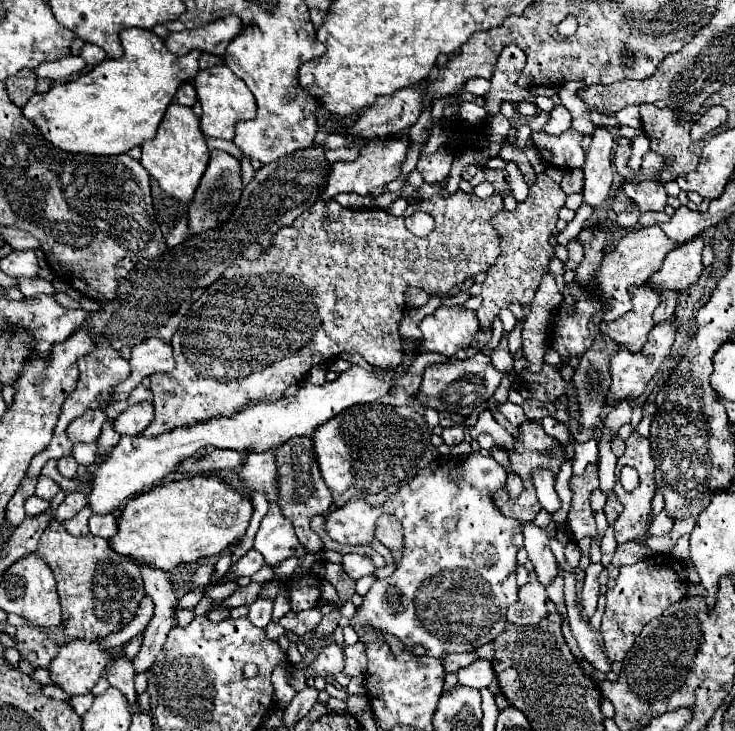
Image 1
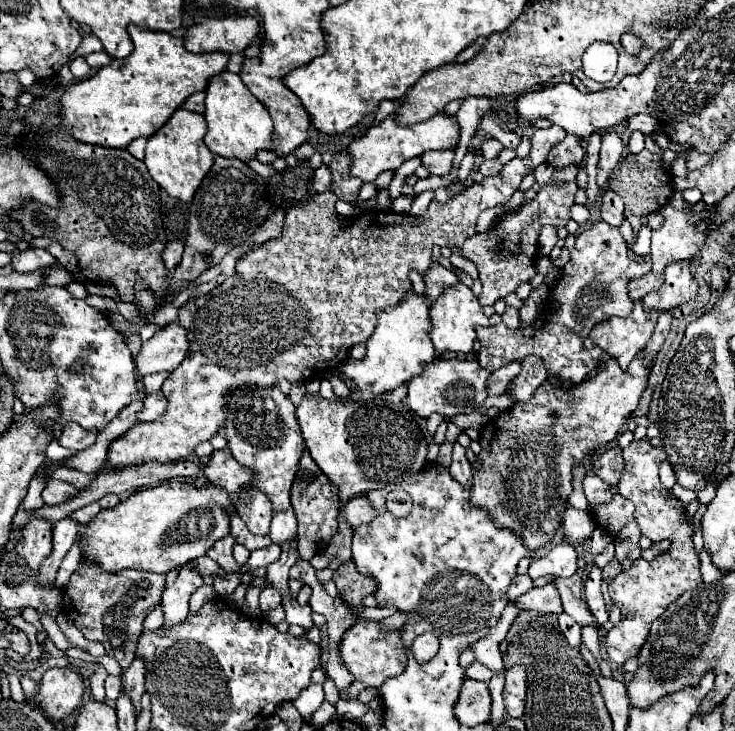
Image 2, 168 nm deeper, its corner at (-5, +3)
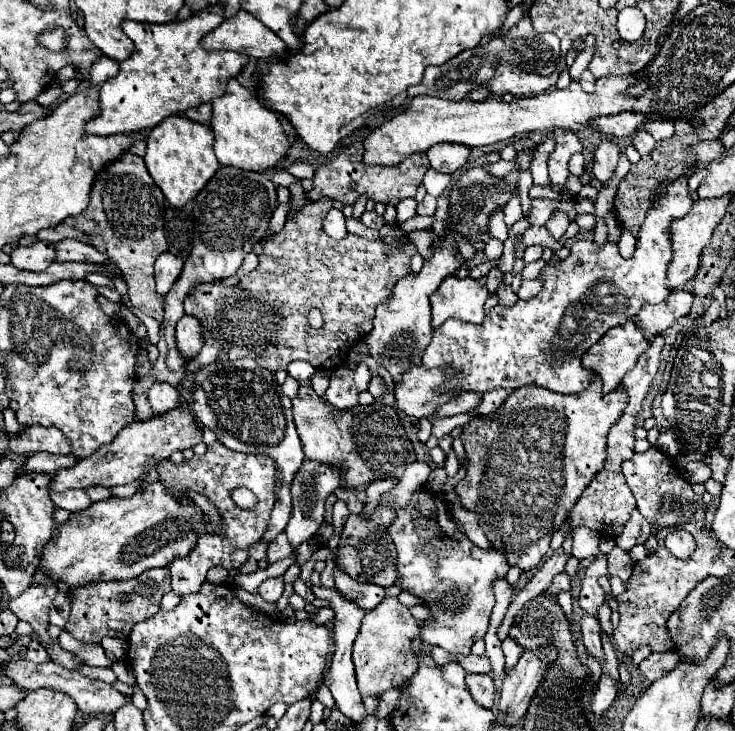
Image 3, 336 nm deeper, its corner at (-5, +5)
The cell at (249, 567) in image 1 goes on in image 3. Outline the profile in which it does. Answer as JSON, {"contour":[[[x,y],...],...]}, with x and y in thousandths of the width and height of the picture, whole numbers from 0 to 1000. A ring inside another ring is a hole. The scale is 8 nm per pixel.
{"contour":[[[382,729],[382,732],[380,732],[374,740],[369,740],[366,748],[363,748],[366,770],[374,770],[374,767],[380,767],[380,765],[388,765],[388,762],[393,762],[396,756],[399,756],[399,748],[393,746],[388,729]]]}

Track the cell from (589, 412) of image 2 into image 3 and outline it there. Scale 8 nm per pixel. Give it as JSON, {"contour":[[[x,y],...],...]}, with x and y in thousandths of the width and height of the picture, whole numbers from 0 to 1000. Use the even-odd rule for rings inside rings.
{"contour":[[[815,518],[782,540],[761,540],[731,527],[717,527],[695,535],[676,562],[649,568],[630,581],[627,603],[635,620],[635,650],[619,663],[619,674],[624,674],[630,694],[652,707],[668,748],[679,751],[695,776],[722,781],[744,759],[752,729],[766,718],[771,702],[804,661],[804,653],[820,642],[826,592],[842,576],[850,554],[853,538],[842,529],[820,540]]]}

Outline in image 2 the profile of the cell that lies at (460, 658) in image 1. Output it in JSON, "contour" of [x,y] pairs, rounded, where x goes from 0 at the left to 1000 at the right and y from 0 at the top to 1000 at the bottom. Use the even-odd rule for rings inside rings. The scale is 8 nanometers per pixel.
{"contour":[[[693,828],[679,852],[663,866],[663,871],[657,871],[652,880],[641,882],[641,891],[646,896],[646,904],[657,907],[660,912],[665,912],[671,921],[687,921],[687,912],[684,912],[684,902],[682,902],[682,891],[679,891],[679,880],[687,874],[690,869],[690,860],[695,858],[695,852],[701,850],[701,844],[706,841],[706,833],[701,828]]]}

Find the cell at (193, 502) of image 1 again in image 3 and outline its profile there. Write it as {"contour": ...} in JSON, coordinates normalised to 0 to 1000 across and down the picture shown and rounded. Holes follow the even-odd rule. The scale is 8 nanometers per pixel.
{"contour":[[[203,661],[186,677],[173,683],[151,680],[146,685],[127,688],[107,702],[97,702],[91,715],[78,718],[78,732],[72,732],[72,737],[59,748],[59,762],[53,765],[45,798],[61,800],[69,795],[78,800],[86,795],[94,806],[99,806],[132,795],[181,792],[205,776],[227,776],[238,762],[249,762],[265,748],[265,735],[271,735],[279,724],[276,707],[279,702],[265,688],[249,691],[238,685],[238,680],[224,674],[219,661]]]}

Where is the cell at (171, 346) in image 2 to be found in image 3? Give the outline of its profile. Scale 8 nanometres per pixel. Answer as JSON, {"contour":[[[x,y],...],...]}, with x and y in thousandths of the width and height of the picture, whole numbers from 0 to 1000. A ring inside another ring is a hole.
{"contour":[[[252,431],[244,436],[238,458],[241,458],[241,475],[252,488],[263,491],[273,480],[273,475],[276,475],[273,453],[276,453],[276,447],[271,445],[271,436],[265,436],[260,431]]]}

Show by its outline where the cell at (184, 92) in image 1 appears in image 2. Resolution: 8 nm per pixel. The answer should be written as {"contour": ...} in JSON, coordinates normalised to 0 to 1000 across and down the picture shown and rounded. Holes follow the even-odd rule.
{"contour":[[[271,124],[271,127],[263,127],[252,141],[249,141],[249,146],[254,149],[254,152],[268,152],[268,155],[276,155],[279,152],[279,127],[276,124]]]}

